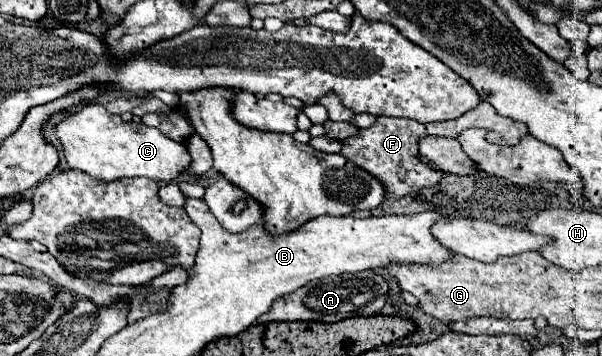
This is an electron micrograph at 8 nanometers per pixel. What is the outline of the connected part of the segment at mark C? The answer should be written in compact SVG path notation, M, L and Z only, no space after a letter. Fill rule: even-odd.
M87 105L57 127L57 137L63 145L69 167L81 169L95 179L115 181L123 177L149 177L169 183L185 173L191 165L191 155L183 143L171 141L159 129L143 123L127 123L119 115L109 113L103 105Z

